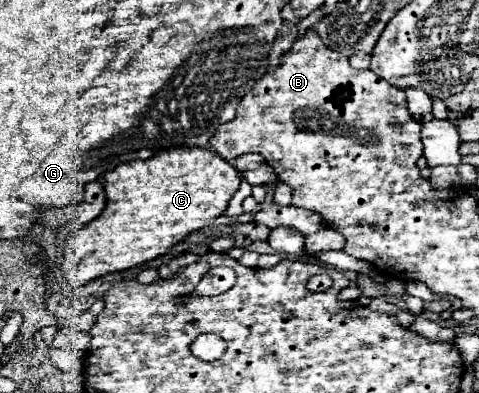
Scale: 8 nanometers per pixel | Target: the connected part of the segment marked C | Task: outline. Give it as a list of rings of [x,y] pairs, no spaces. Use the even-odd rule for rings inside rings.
[[[167,148],[167,152],[157,152],[155,156],[151,156],[151,160],[131,160],[131,164],[119,164],[111,172],[103,174],[103,188],[107,192],[107,204],[103,212],[95,220],[73,232],[66,242],[64,279],[71,284],[71,288],[79,288],[107,272],[127,270],[165,254],[191,230],[211,226],[213,218],[225,212],[231,196],[239,188],[239,182],[239,170],[217,152],[205,148]]]

